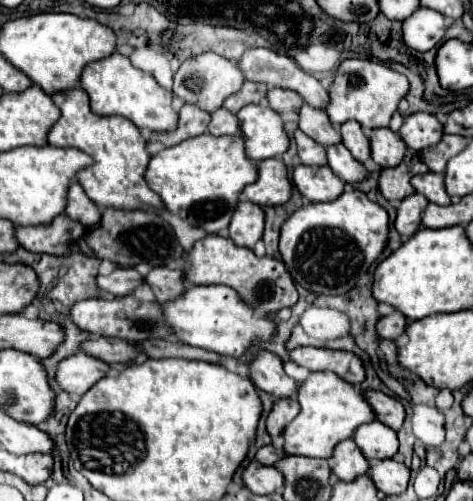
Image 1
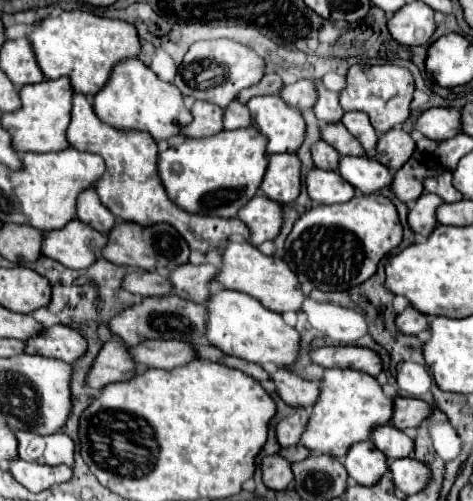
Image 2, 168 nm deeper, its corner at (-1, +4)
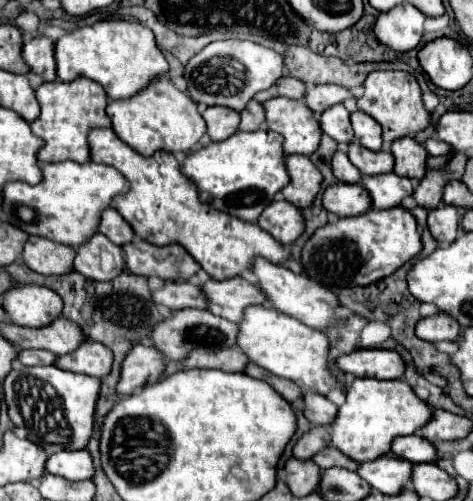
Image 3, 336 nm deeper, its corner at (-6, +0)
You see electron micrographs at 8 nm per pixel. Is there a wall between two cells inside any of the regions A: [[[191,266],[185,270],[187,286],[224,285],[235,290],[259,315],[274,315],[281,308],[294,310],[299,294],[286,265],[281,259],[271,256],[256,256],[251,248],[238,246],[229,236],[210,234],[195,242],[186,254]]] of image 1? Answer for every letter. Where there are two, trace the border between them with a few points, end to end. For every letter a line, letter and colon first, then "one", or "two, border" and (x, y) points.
A: one

